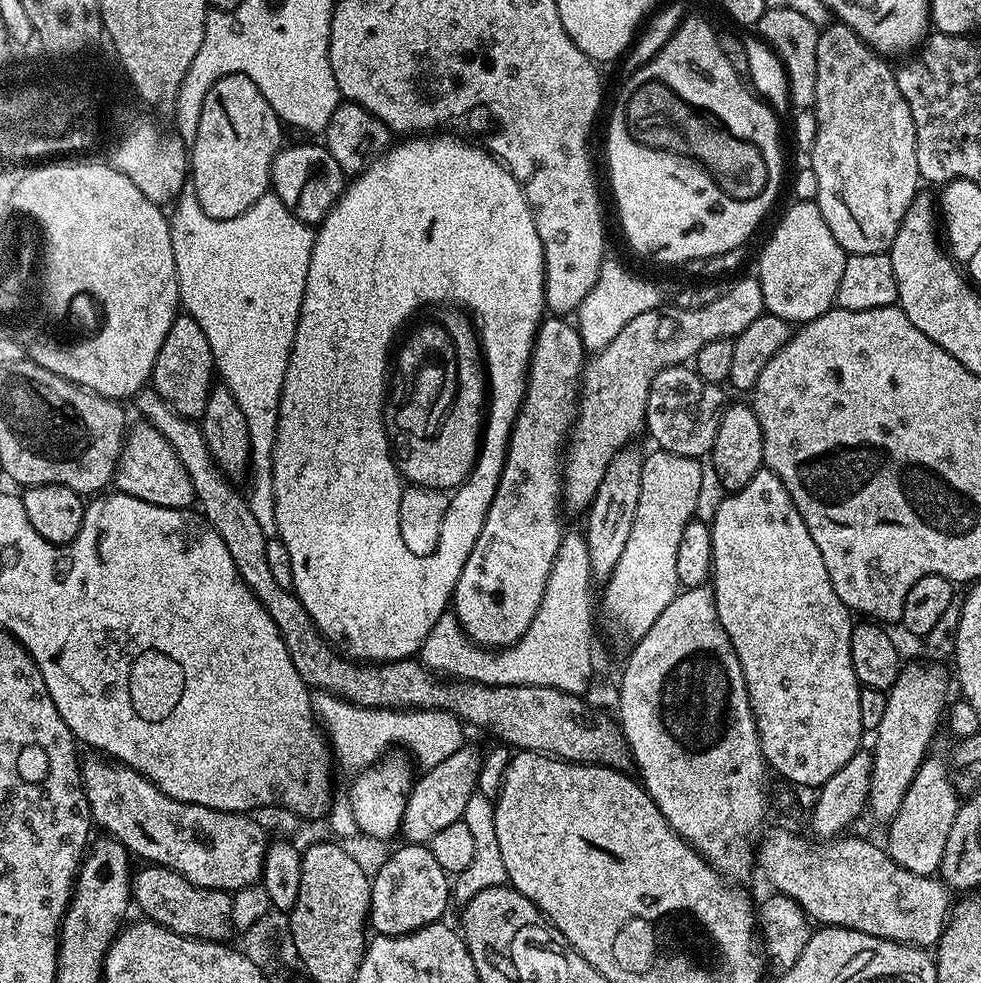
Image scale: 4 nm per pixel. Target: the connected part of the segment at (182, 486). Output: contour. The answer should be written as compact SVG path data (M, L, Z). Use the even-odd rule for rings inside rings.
M146 422L139 423L133 423L124 437L124 448L116 464L115 491L142 498L142 502L150 502L154 506L191 509L196 495L182 458L178 458L174 446L170 446L170 442L166 442L158 430Z

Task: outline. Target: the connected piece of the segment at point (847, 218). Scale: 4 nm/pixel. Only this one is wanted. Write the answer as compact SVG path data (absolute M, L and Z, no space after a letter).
M829 22L820 28L818 38L818 82L814 111L817 118L817 137L810 151L810 166L818 177L816 205L830 226L830 234L838 238L845 252L878 254L891 248L902 218L921 191L918 170L918 150L914 118L902 90L898 90L896 74L891 64L868 45L850 26Z

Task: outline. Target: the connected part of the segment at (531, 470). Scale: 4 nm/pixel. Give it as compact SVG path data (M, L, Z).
M552 314L540 321L532 347L528 385L510 434L504 472L500 476L494 502L490 502L486 522L482 522L478 542L474 542L474 550L470 550L470 558L466 558L466 566L462 566L462 574L458 574L458 582L452 592L450 608L460 623L460 629L481 648L499 650L515 644L522 634L526 634L530 622L534 622L534 614L538 614L548 575L560 549L560 538L566 531L565 525L560 525L562 449L574 427L585 363L586 349L571 319Z

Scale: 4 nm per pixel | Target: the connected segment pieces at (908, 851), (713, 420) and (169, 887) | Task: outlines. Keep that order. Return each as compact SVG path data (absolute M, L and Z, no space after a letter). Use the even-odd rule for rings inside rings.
M935 754L929 755L918 774L914 774L914 782L910 782L902 798L902 806L898 806L896 815L887 825L888 856L894 858L898 866L910 870L910 874L936 876L940 871L942 850L946 850L946 838L950 838L950 826L954 826L956 811L960 806L949 765L945 761L943 764Z
M674 364L663 368L654 378L650 386L650 398L646 402L646 425L647 435L652 435L652 440L657 449L679 456L695 456L697 458L707 457L714 446L714 438L718 438L718 426L720 416L726 407L724 400L725 389L719 384L711 384L696 373L695 367L684 364Z
M144 866L132 877L132 895L135 907L140 907L145 917L177 932L179 936L191 936L194 940L227 941L234 932L232 896L213 888L199 888L179 876L173 868Z

